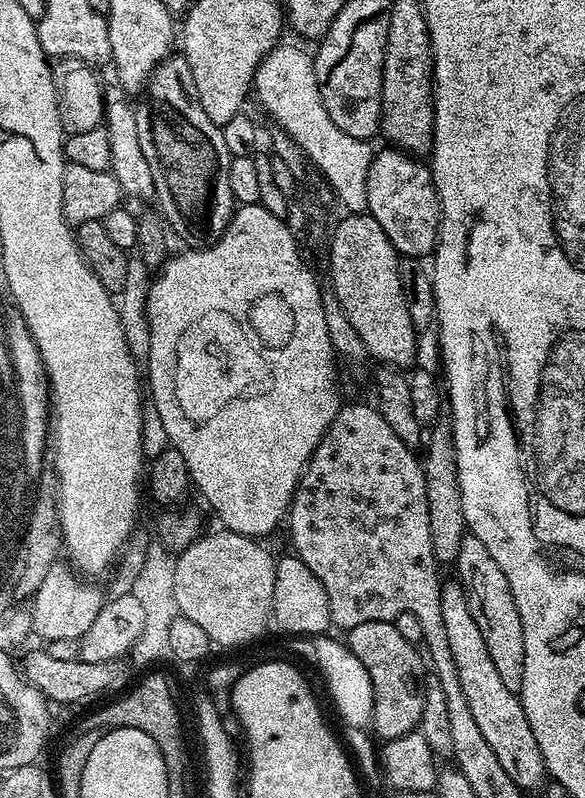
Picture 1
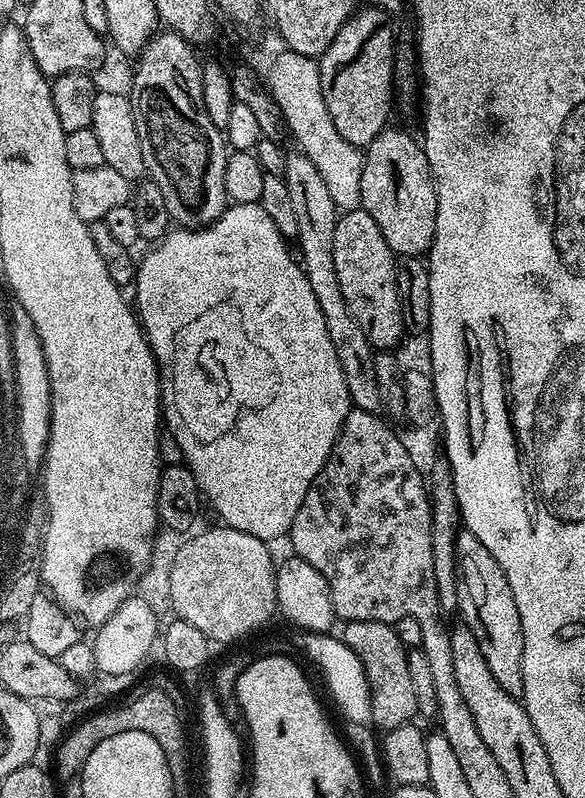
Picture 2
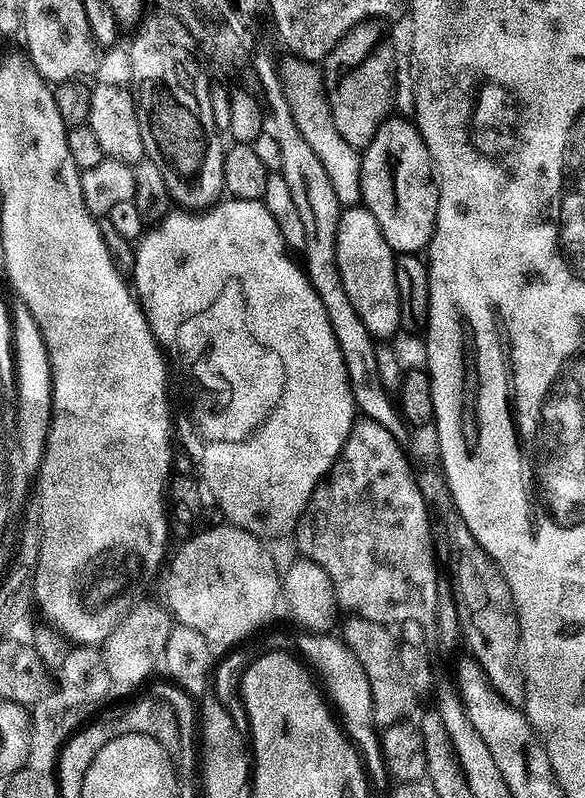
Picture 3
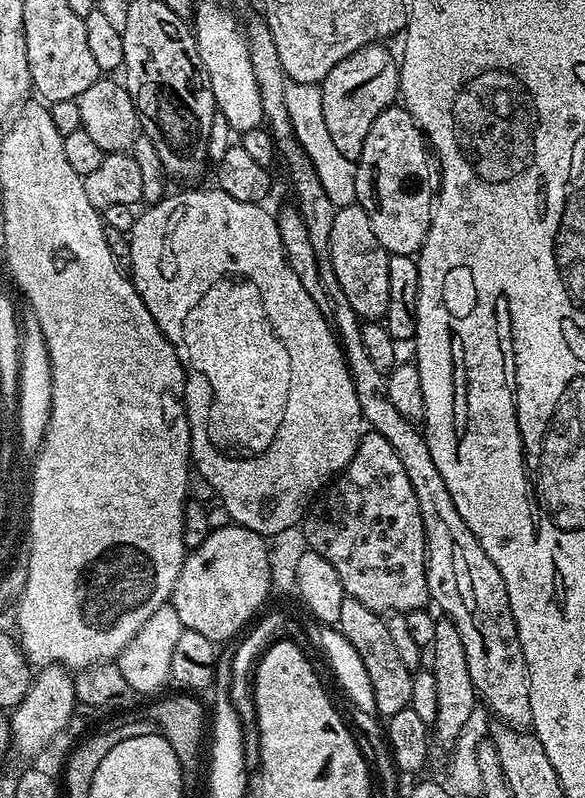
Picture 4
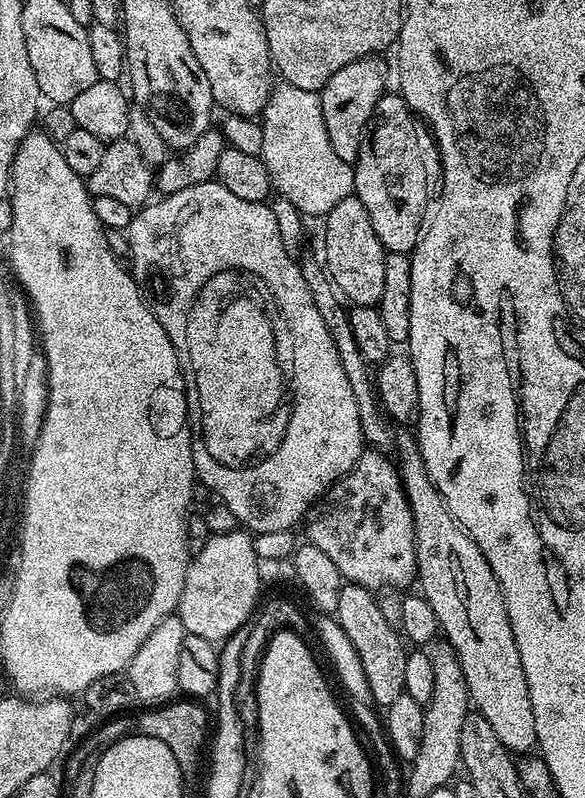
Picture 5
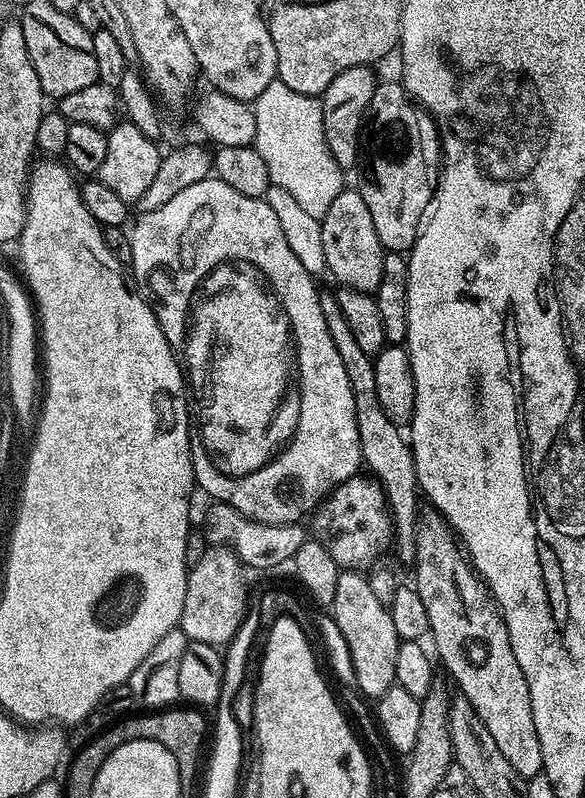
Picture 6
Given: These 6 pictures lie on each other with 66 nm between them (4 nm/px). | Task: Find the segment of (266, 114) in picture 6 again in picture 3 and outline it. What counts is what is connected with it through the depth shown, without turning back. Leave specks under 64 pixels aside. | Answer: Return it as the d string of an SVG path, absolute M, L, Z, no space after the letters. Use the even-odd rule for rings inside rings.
M288 58L279 65L280 81L286 94L286 102L290 102L290 114L294 114L294 122L298 122L298 130L302 130L302 138L310 142L310 150L318 154L322 166L326 166L326 175L330 178L330 186L334 186L334 194L338 194L338 202L342 206L356 206L361 203L360 195L360 158L361 153L351 148L334 130L334 120L330 118L330 102L324 89L324 73L313 63L299 58Z

